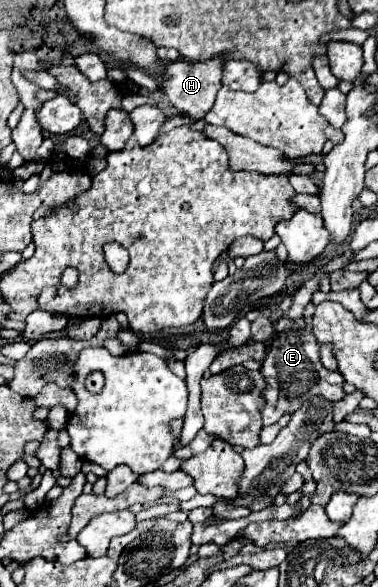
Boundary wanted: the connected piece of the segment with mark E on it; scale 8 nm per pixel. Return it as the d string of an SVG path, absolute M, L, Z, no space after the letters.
M309 303L303 311L303 319L305 319L303 329L299 329L297 323L287 315L279 317L273 323L275 325L273 343L269 343L267 359L263 361L263 367L261 367L261 373L263 373L265 383L267 383L267 387L263 391L265 405L261 407L263 425L273 425L285 413L295 413L307 399L311 399L315 395L321 395L323 399L329 399L329 401L341 401L345 397L343 375L327 371L321 363L319 343L315 341L311 327L309 327L309 319L313 317L313 307L315 305Z

